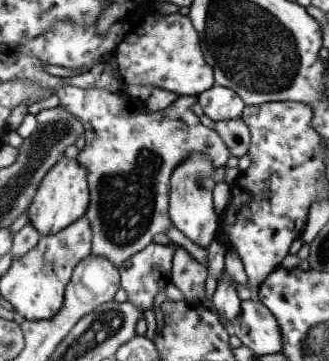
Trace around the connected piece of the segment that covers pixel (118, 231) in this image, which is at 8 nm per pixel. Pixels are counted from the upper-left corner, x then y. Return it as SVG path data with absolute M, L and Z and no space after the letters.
M66 85L56 89L58 106L82 123L84 146L75 156L75 160L86 168L89 203L84 216L90 220L92 230L91 253L102 256L112 265L118 266L130 255L137 253L152 243L156 233L166 233L172 221L168 215L169 177L172 169L186 161L192 153L208 155L212 167L223 167L230 157L228 147L212 128L205 127L193 115L190 106L194 97L178 97L165 109L147 111L145 102L126 94L115 94L103 88L85 88Z

